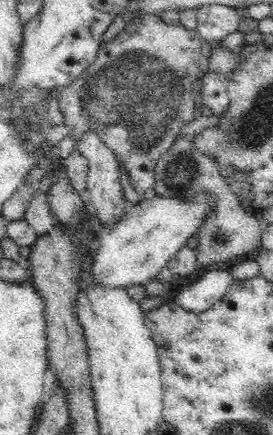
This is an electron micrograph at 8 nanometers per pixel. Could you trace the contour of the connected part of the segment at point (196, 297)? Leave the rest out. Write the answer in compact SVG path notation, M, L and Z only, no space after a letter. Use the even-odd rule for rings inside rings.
M221 266L209 268L197 281L180 288L173 299L185 310L203 312L228 291L233 279L232 272Z

